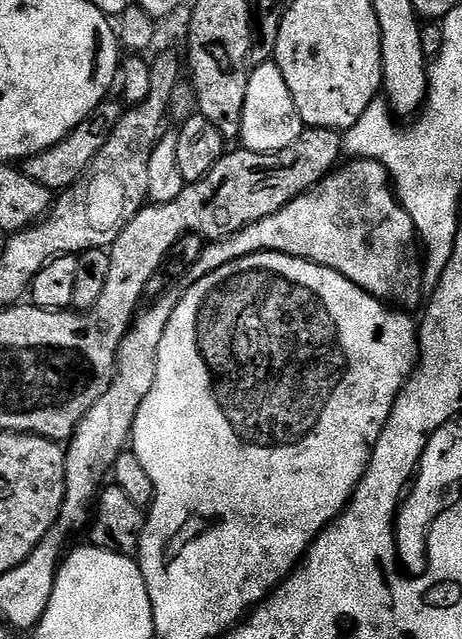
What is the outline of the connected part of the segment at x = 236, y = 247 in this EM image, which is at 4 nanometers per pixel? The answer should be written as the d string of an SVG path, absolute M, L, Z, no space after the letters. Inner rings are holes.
M354 158L346 164L329 171L318 184L300 193L294 200L274 214L260 218L233 233L224 240L216 240L205 245L206 249L198 256L198 261L190 268L191 281L204 278L228 262L236 262L245 256L255 256L257 252L278 252L281 256L294 256L308 260L318 268L339 272L346 280L351 280L357 288L374 297L375 300L406 300L414 288L414 280L419 279L420 264L414 261L416 233L414 223L398 203L392 181L379 165L365 159Z

